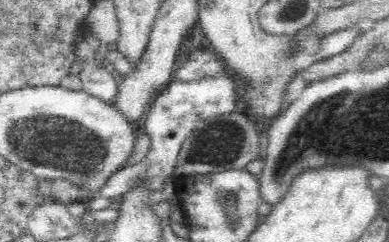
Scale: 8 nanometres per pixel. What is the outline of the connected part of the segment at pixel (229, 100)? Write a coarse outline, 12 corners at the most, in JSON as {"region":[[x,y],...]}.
{"region":[[227,73],[171,81],[141,122],[149,152],[99,195],[166,193],[202,119],[236,112]]}

